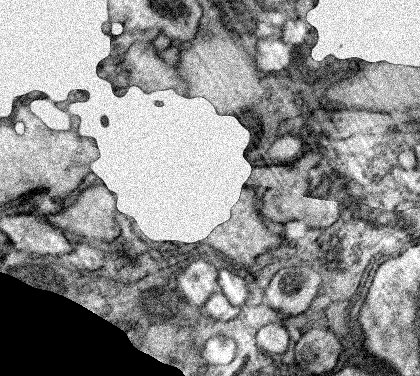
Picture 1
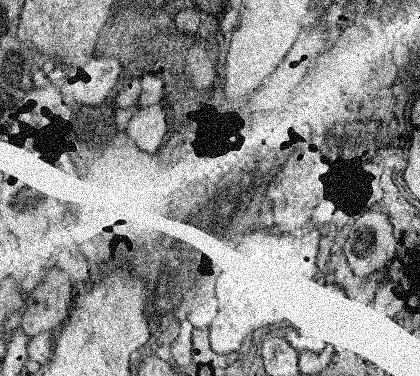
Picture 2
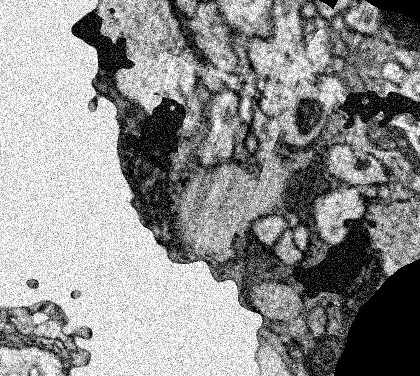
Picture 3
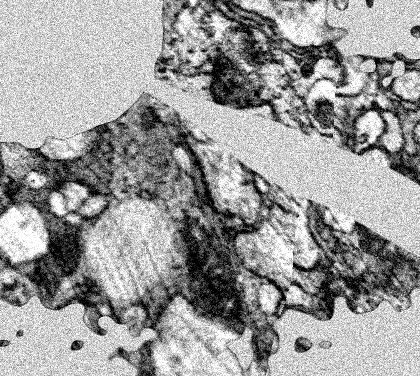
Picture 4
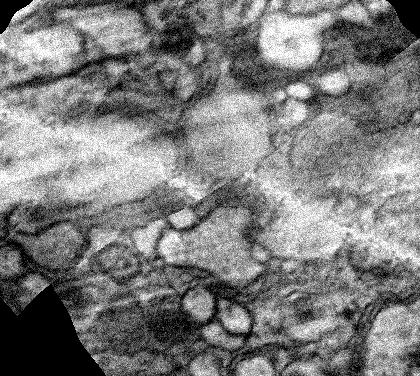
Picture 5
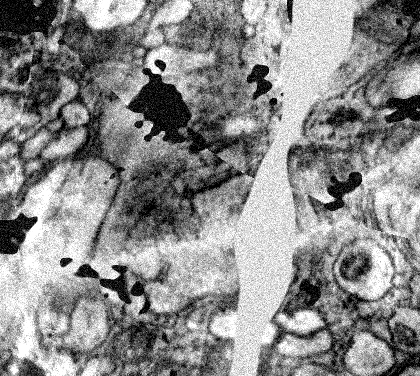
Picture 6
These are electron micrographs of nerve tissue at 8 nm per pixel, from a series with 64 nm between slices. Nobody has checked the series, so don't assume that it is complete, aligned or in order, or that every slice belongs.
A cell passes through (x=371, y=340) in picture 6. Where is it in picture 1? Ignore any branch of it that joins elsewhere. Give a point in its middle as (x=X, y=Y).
(x=273, y=339)

